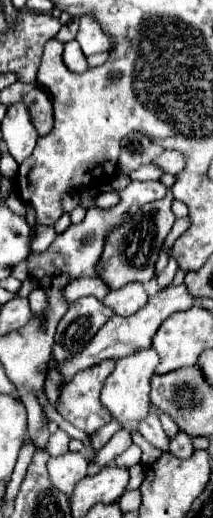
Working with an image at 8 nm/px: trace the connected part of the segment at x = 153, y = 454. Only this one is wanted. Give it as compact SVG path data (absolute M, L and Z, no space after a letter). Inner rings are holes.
M138 431L131 433L132 441L142 450L141 463L153 464L162 454L160 450L153 447Z

